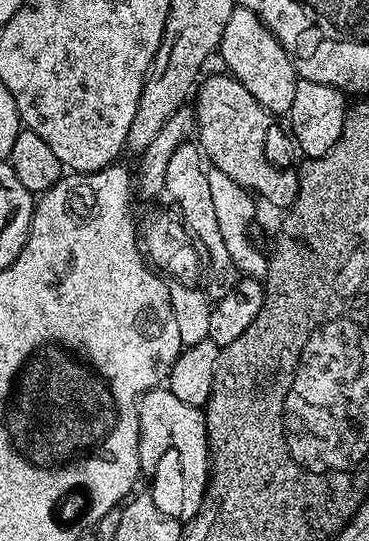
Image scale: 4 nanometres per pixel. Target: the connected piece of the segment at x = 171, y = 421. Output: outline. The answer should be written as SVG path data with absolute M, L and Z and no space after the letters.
M160 386L149 388L139 398L139 451L142 463L148 473L154 474L157 470L159 454L171 452L175 444L181 448L181 454L185 458L191 458L193 466L193 480L195 480L195 490L197 482L201 490L207 490L207 481L211 474L211 452L207 448L207 417L203 408L189 406L189 402L181 402L171 393L170 387Z

